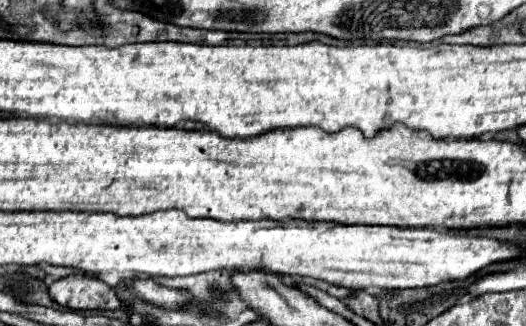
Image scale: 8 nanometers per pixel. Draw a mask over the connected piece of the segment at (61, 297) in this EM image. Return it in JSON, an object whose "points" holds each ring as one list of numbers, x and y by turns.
{"points":[[73,272,65,278,53,280,49,286,51,298,69,310,103,310,121,308,121,300,109,284,105,284,95,274]]}

